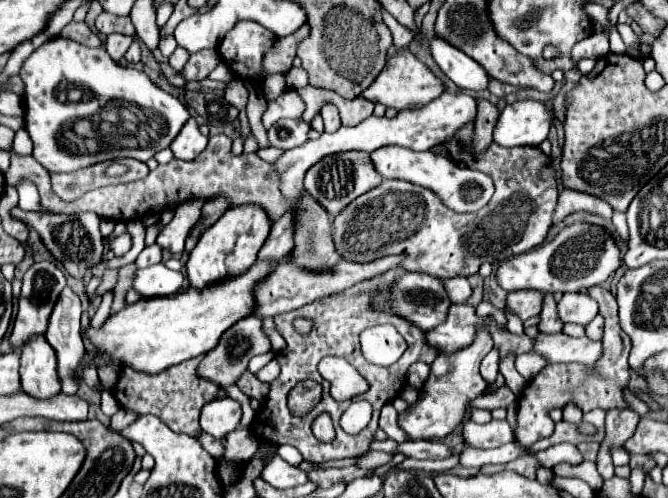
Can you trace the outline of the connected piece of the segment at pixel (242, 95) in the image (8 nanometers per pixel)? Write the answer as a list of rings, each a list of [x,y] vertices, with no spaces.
[[[232,78],[232,80],[228,82],[226,90],[224,90],[224,98],[226,98],[226,102],[230,102],[230,104],[236,106],[238,110],[242,110],[242,108],[246,106],[246,102],[248,102],[248,90],[246,90],[244,82]]]

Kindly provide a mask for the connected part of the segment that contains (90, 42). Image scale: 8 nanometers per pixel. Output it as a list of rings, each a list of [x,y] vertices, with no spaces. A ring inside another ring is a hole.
[[[70,22],[68,28],[64,28],[62,36],[70,38],[70,40],[76,40],[80,44],[86,44],[90,48],[102,46],[102,40],[98,38],[98,34],[94,30],[90,30],[90,26],[86,22]]]

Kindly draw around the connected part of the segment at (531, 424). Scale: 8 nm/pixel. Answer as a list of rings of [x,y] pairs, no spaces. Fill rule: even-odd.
[[[594,286],[588,294],[598,302],[600,314],[604,316],[604,336],[602,336],[602,356],[594,366],[584,364],[548,364],[542,368],[522,390],[518,398],[518,424],[516,424],[516,440],[522,446],[532,446],[536,440],[546,438],[554,432],[554,422],[550,420],[550,410],[564,408],[566,404],[576,404],[582,412],[590,412],[594,408],[602,410],[626,410],[628,402],[624,398],[624,388],[628,388],[630,372],[628,372],[628,336],[618,326],[618,304],[616,298],[602,286]]]

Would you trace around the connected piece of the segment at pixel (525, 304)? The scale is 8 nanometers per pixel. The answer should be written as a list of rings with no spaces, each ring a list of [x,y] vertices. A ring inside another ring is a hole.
[[[516,290],[508,294],[508,308],[516,312],[522,320],[540,314],[544,304],[544,294],[538,290]]]

